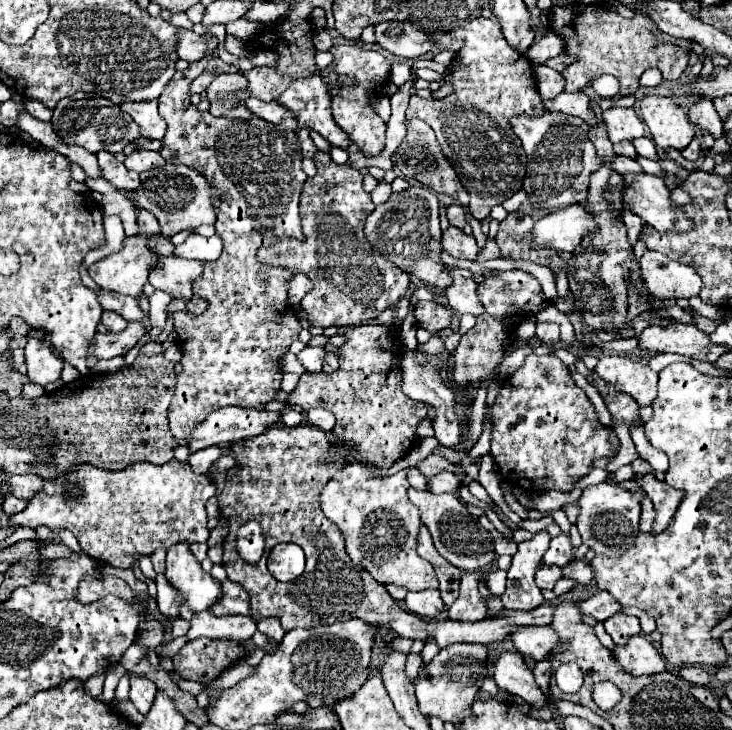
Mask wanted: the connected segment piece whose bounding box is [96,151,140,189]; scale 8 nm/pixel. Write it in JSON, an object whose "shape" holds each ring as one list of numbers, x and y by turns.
{"shape":[[98,151,96,157,98,157,98,165,102,169,104,179,108,179,112,187,116,187,116,189,136,189,136,185,140,185,140,175,128,171,124,167,124,163,114,159,108,151]]}

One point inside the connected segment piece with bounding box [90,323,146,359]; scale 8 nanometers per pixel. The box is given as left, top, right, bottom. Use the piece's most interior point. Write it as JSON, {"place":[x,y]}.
{"place":[105,345]}

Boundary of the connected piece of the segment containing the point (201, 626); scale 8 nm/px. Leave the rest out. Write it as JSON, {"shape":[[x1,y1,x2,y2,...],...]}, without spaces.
{"shape":[[200,611,192,617,186,633,188,641,208,637,212,641,236,641,242,643,254,635,254,619,248,615,224,615,216,617,210,611]]}

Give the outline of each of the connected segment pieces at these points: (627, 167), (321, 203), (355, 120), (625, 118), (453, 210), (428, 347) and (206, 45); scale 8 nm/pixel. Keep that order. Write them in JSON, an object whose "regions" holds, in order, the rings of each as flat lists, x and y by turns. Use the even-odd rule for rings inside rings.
{"regions":[[[616,157,614,163,612,163,612,169,618,171,620,175,624,175,624,173,642,173,640,163,634,161,634,159,628,159,628,157]],[[316,153,314,163,318,173,306,179,300,195,302,239,282,237,266,247,262,245,258,249,258,261,270,265,270,257,278,257,280,267,288,269,288,273,304,273,314,281,312,291,302,299,302,309,312,325,362,325,378,317,384,309,396,305,406,295,410,289,410,275,374,253,364,237,362,219,374,211,374,203,370,193,362,189,360,171,350,165,336,165,326,153],[326,181,332,183,332,189,322,193,320,187],[318,209,324,209,324,213,316,213]],[[332,45,330,53,334,55,334,73,352,81,352,85,340,85,338,95,332,97,332,117,336,125,348,135,350,143,358,145,364,155,376,157,384,151,386,123,374,113,374,101,390,83,392,61,374,49,362,49,358,45]],[[612,107,602,113,602,119,612,143,632,143,634,139,644,137,644,123,630,107]],[[450,205,448,207,448,221,454,225,454,227,464,227,466,225,466,213,464,213,464,207,462,205]],[[432,337,428,343,424,343,424,345,420,345,420,349,424,351,424,353,432,353,432,355,440,355,442,353,442,349,444,349,444,341,440,339,440,337]],[[178,29,176,37,178,37,176,53,180,59,186,59,186,61,200,61,208,51,216,51,218,47,216,39,206,41,202,35,196,35,188,29]]]}

